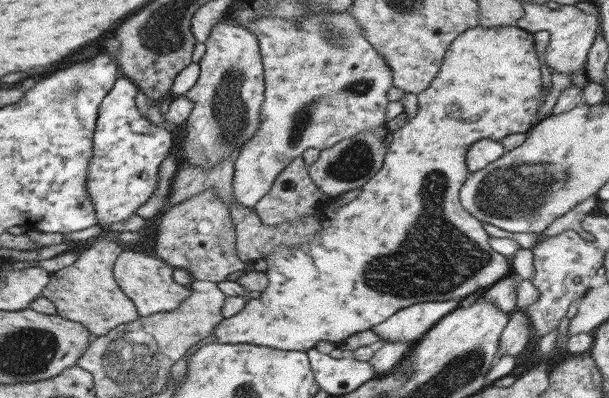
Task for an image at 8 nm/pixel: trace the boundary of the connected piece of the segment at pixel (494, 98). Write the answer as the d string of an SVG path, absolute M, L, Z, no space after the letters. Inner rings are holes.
M478 24L456 37L447 46L437 75L422 92L417 94L418 110L416 115L411 119L406 117L402 127L392 133L392 140L389 142L380 170L360 186L359 195L348 204L331 208L328 199L326 203L320 206L318 215L321 226L312 241L304 242L304 245L298 245L294 248L284 247L284 245L274 247L272 253L263 258L266 262L266 269L263 273L266 280L268 280L268 285L262 290L259 298L249 299L244 303L244 307L240 312L232 317L223 318L216 324L213 331L210 332L214 342L220 344L257 344L287 351L293 351L294 349L307 351L309 348L314 347L319 340L339 343L355 332L362 332L362 330L368 330L371 326L380 324L380 322L392 316L394 312L407 308L412 304L444 302L451 299L462 300L468 297L469 294L476 293L481 289L487 290L490 285L497 283L511 273L509 259L489 248L489 237L484 232L481 222L476 220L469 212L466 212L465 208L462 208L458 197L459 188L469 173L464 164L465 152L473 142L480 139L498 141L509 134L526 133L534 126L534 120L538 120L538 117L534 116L536 116L538 107L549 91L544 94L543 98L541 97L540 65L532 38L532 33L516 25L486 28Z

